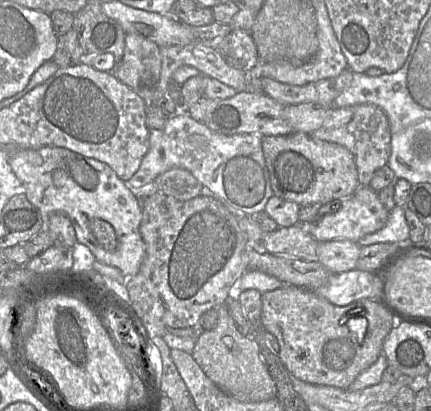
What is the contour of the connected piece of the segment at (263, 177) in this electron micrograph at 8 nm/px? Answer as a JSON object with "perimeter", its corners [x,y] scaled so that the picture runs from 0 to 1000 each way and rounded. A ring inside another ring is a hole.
{"perimeter":[[[441,280],[394,282],[376,316],[348,316],[346,365],[320,416],[292,445],[309,457],[357,448],[376,421],[401,409],[422,409],[439,416],[483,472],[534,511],[596,526],[615,511],[619,491],[636,477],[608,365],[608,333],[585,324],[517,328],[450,292]]]}

